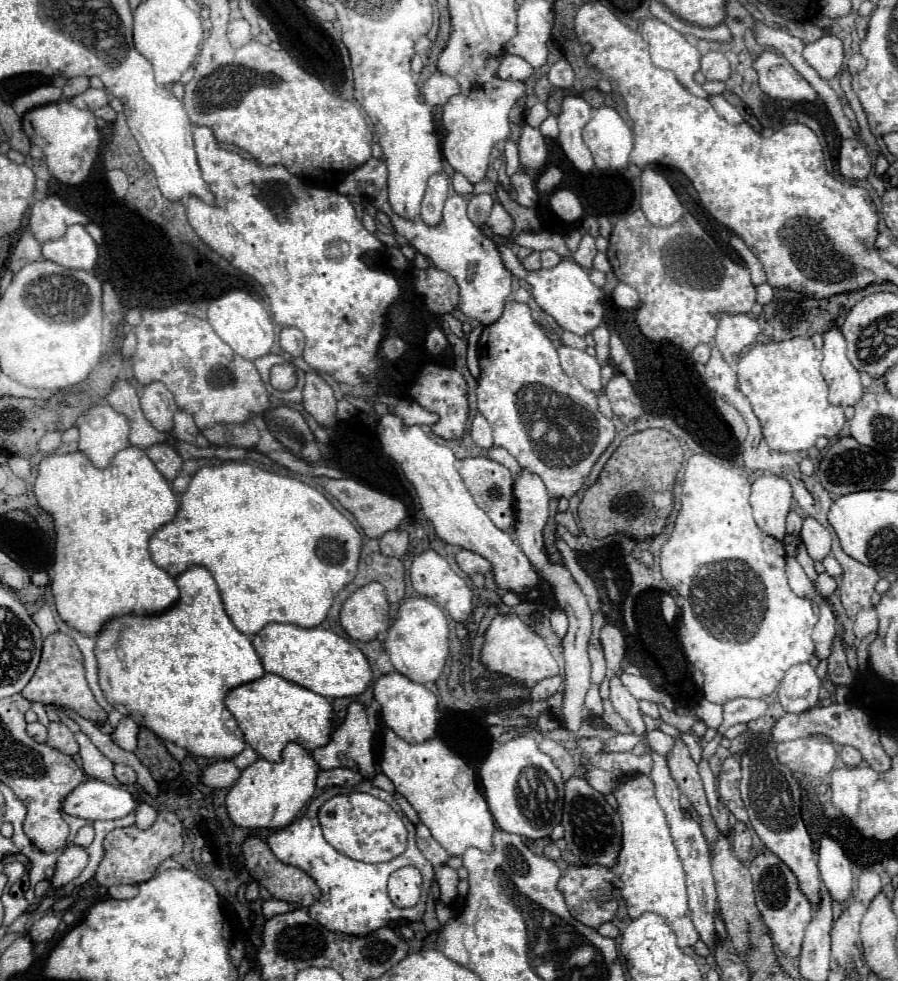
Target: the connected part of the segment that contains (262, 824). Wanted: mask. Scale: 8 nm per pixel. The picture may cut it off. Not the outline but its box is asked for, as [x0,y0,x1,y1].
[225,743,317,829]

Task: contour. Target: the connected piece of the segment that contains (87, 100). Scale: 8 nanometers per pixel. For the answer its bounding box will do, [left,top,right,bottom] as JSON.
[71,87,109,111]

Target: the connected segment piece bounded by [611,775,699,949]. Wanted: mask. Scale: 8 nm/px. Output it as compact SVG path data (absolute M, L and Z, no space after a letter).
M647 775L623 777L619 781L619 789L615 791L619 803L619 817L623 823L623 847L619 851L619 863L613 873L623 881L623 895L629 917L635 919L647 911L665 917L667 925L675 931L679 939L679 947L691 947L699 939L691 923L691 911L687 905L687 889L685 889L685 871L681 867L681 859L675 851L669 825L663 809L655 799L655 785Z

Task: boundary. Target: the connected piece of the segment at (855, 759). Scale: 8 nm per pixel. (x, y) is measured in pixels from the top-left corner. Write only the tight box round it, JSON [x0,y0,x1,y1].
[841,745,863,767]

